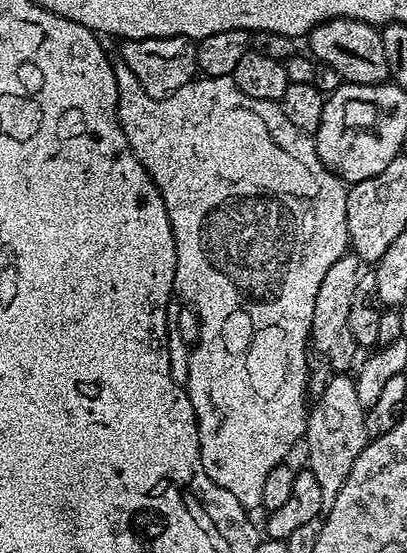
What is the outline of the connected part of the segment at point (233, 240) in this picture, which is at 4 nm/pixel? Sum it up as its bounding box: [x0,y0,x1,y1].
[114,63,350,510]

